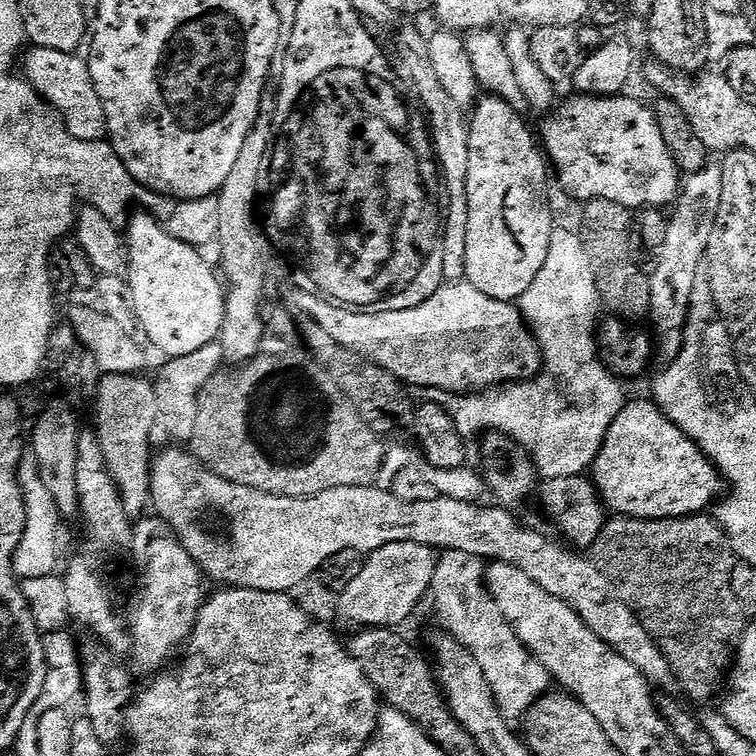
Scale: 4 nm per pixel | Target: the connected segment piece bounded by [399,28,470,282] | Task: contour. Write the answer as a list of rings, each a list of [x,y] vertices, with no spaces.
[[[404,28],[400,32],[400,64],[406,75],[412,79],[416,87],[416,96],[425,108],[426,123],[430,129],[432,143],[436,150],[438,167],[442,173],[442,184],[446,189],[446,219],[443,221],[444,249],[442,250],[442,270],[445,281],[460,282],[465,279],[466,240],[467,240],[467,166],[470,163],[468,153],[469,121],[461,105],[446,94],[442,82],[438,82],[438,74],[434,70],[434,62],[428,53],[430,40],[416,28]]]

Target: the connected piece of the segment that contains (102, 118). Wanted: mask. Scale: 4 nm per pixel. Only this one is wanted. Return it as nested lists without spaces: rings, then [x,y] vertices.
[[[32,46],[23,57],[22,72],[44,101],[64,117],[66,130],[70,130],[74,138],[94,142],[107,137],[106,110],[98,98],[98,90],[94,90],[94,78],[90,78],[88,62],[83,55]]]

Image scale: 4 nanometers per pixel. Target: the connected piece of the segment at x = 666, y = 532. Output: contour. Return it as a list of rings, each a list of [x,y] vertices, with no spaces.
[[[708,514],[679,516],[673,520],[631,520],[628,516],[607,521],[590,549],[592,563],[606,574],[618,598],[646,626],[650,638],[662,650],[675,683],[696,704],[712,700],[721,691],[736,658],[736,649],[744,636],[746,613],[734,598],[732,571],[738,557],[732,551],[723,528]]]

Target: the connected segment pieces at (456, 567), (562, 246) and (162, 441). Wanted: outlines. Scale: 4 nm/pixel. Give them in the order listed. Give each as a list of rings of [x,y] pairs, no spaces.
[[[462,551],[443,552],[437,557],[430,596],[434,598],[436,612],[445,631],[466,646],[477,659],[478,666],[482,667],[482,674],[504,718],[516,722],[527,713],[534,701],[549,691],[552,679],[545,667],[517,638],[516,631],[506,622],[505,616],[489,596],[484,583],[485,571],[485,561],[476,555]]]
[[[556,230],[553,233],[546,262],[543,263],[542,270],[538,271],[534,282],[530,283],[530,288],[518,299],[518,307],[520,315],[535,336],[536,343],[540,345],[540,375],[523,382],[490,388],[487,392],[453,395],[446,407],[456,422],[456,428],[464,437],[501,432],[520,444],[535,461],[536,471],[544,480],[583,476],[591,469],[600,453],[600,447],[614,418],[618,418],[623,410],[626,395],[624,396],[624,388],[620,385],[623,383],[602,359],[602,352],[598,347],[598,321],[601,319],[602,305],[594,282],[594,270],[590,270],[590,258],[586,258],[586,246],[582,246],[575,231]]]
[[[219,343],[202,346],[202,350],[194,350],[194,354],[186,354],[182,358],[171,358],[157,376],[156,386],[156,421],[152,431],[152,442],[156,446],[184,446],[194,434],[194,422],[198,422],[198,398],[200,392],[210,382],[215,372],[221,371],[225,363],[224,351]]]

